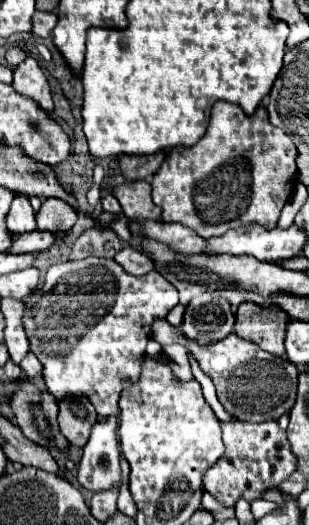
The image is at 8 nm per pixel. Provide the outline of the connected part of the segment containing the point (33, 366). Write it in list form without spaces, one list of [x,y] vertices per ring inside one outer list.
[[[29,352],[19,366],[23,368],[23,372],[25,372],[27,378],[35,378],[41,372],[41,362],[39,362],[39,358],[33,352]]]

